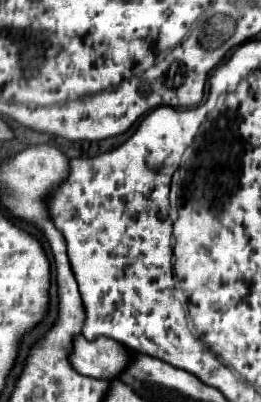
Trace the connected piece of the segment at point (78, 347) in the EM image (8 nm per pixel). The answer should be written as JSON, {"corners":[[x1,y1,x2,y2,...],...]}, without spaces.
{"corners":[[83,335,73,337,69,363,81,375,95,379,115,379,127,367,127,361,129,353,113,339,97,337,89,341]]}

